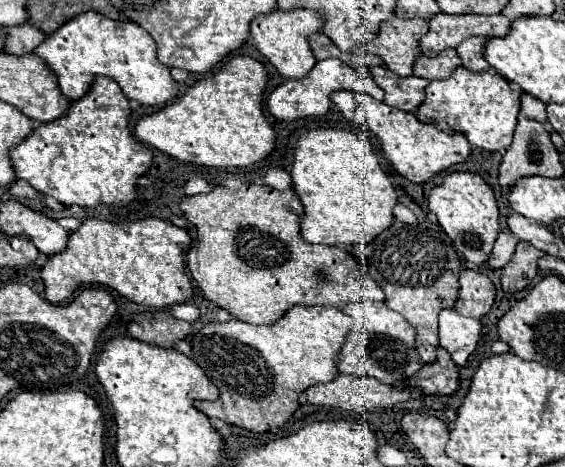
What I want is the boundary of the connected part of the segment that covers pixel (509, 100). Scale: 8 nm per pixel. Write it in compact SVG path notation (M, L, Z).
M460 66L446 80L432 80L426 88L426 100L418 110L422 122L432 122L440 130L460 132L476 148L506 150L512 142L516 118L520 112L520 90L496 72L470 72Z

